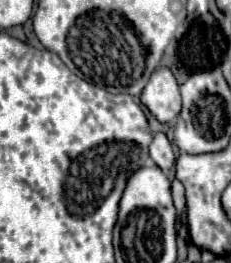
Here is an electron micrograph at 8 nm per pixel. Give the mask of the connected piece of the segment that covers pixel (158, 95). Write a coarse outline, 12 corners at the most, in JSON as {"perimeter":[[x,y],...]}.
{"perimeter":[[157,67],[141,103],[161,121],[181,111],[179,85],[169,67]]}

